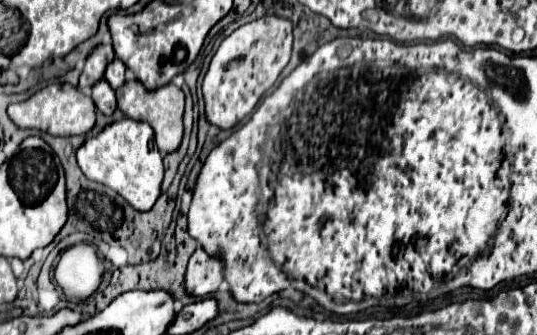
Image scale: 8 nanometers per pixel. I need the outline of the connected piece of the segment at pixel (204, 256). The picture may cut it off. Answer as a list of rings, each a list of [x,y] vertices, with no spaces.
[[[197,248],[189,260],[185,288],[189,294],[207,296],[219,290],[223,284],[223,260],[209,256],[203,248]]]

